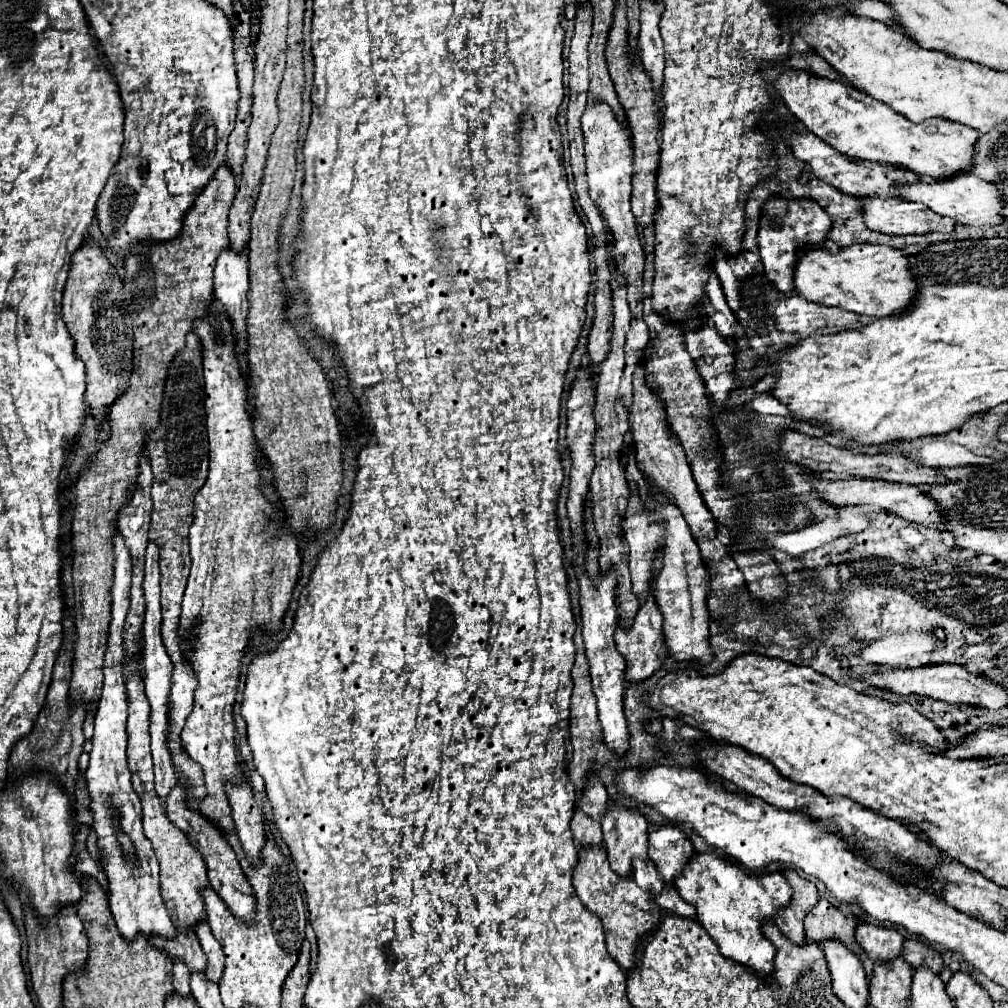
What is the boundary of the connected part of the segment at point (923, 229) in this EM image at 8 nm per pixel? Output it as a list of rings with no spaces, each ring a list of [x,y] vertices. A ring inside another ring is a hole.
[[[860,197],[864,223],[872,231],[886,235],[908,235],[908,233],[930,233],[930,231],[952,231],[956,221],[950,217],[936,215],[922,203],[902,201],[898,197]]]

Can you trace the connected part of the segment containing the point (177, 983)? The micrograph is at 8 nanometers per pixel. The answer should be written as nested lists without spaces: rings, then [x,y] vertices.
[[[180,961],[174,963],[174,989],[176,989],[178,995],[192,997],[192,993],[190,993],[190,973],[188,973],[188,967],[184,967],[184,963],[180,963]]]

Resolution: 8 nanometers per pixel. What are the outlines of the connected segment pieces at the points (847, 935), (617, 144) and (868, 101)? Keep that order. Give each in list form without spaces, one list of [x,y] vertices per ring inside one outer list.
[[[820,899],[816,903],[816,907],[808,913],[808,917],[804,921],[804,931],[806,931],[806,939],[810,943],[822,945],[828,939],[836,939],[836,941],[844,943],[862,961],[862,965],[866,969],[866,977],[870,979],[874,961],[864,951],[860,951],[860,947],[856,945],[856,941],[854,941],[856,925],[858,925],[858,921],[852,915],[846,917],[836,907],[832,907],[826,899]]]
[[[592,103],[586,107],[582,115],[582,131],[586,143],[586,173],[588,173],[588,187],[590,197],[602,209],[602,217],[606,229],[612,233],[614,239],[614,263],[620,273],[626,275],[626,291],[628,291],[628,305],[632,311],[630,329],[626,333],[626,361],[638,363],[644,357],[644,347],[650,339],[648,327],[642,319],[642,273],[644,273],[644,249],[640,243],[640,235],[636,231],[636,221],[630,211],[630,179],[632,179],[632,141],[630,131],[622,129],[616,121],[612,109],[606,103]]]
[[[800,69],[780,71],[774,79],[774,87],[796,119],[800,119],[814,135],[848,157],[892,163],[932,179],[950,177],[958,171],[966,171],[972,165],[974,141],[980,137],[980,133],[972,127],[940,117],[912,123],[904,115],[896,115],[896,111],[884,103],[850,85],[844,85],[842,81],[818,77]]]

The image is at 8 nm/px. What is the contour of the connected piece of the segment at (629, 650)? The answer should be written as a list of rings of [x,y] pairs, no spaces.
[[[648,595],[646,601],[640,605],[632,623],[622,625],[622,621],[618,619],[614,639],[616,639],[618,651],[624,655],[626,663],[628,663],[628,667],[626,667],[628,681],[646,679],[660,667],[660,657],[662,657],[662,653],[666,653],[666,643],[664,643],[664,633],[662,633],[662,613],[652,595]]]

